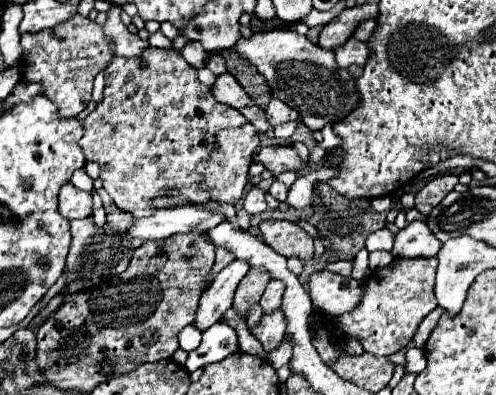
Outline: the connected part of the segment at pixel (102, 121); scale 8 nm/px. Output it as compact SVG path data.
M148 47L138 57L114 57L104 69L104 97L96 109L82 121L84 135L80 147L86 161L96 161L102 171L103 188L112 201L134 217L152 215L148 201L158 195L170 195L176 201L222 201L236 203L248 183L248 167L260 143L258 131L236 109L218 103L208 85L196 79L196 69L188 65L176 49Z

